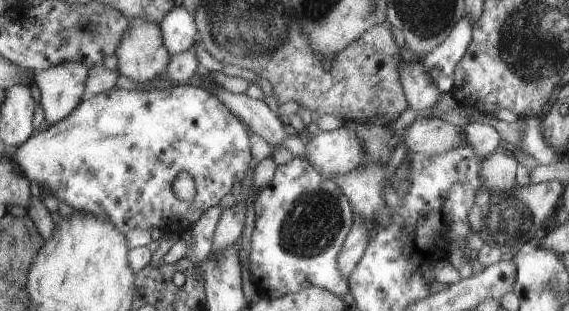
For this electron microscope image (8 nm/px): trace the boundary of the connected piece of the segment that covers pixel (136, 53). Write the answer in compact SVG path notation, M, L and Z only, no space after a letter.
M139 17L129 18L127 30L123 31L114 54L117 57L117 72L132 81L137 81L138 89L146 89L147 81L157 79L163 74L163 69L171 57L163 43L159 25Z

